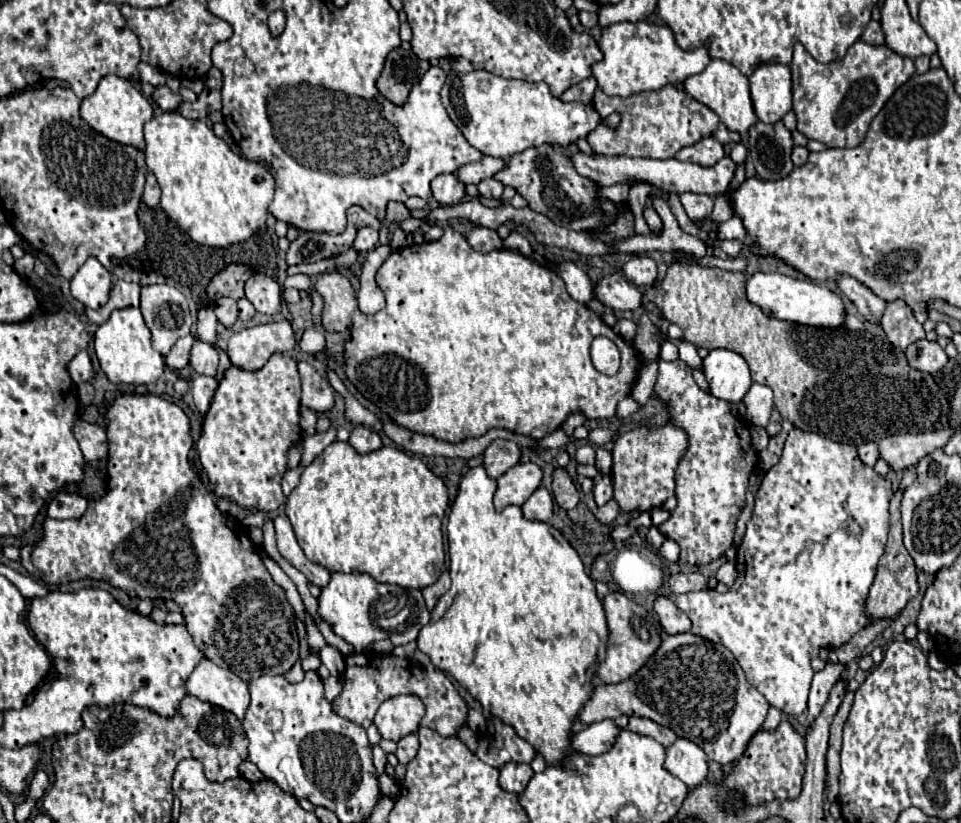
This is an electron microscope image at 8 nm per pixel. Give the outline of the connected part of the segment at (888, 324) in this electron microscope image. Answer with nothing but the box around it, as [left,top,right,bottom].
[881,300,925,350]

